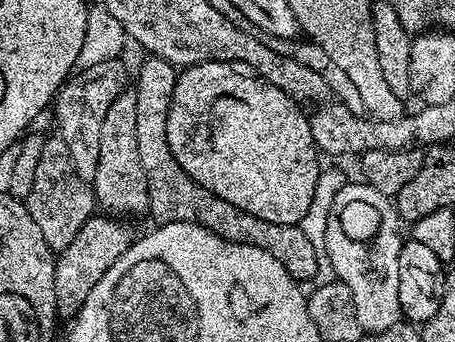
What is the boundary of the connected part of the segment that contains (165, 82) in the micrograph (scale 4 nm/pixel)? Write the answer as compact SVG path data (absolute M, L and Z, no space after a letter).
M147 57L139 67L139 76L134 76L133 90L137 93L137 150L141 156L141 165L145 165L145 177L149 185L150 218L164 223L199 223L205 229L217 233L221 238L234 243L253 245L265 249L287 267L287 271L297 281L314 280L319 273L321 251L315 248L316 240L303 232L299 225L273 225L229 205L209 189L205 189L173 157L167 140L167 122L171 98L175 88L177 69L166 60Z

